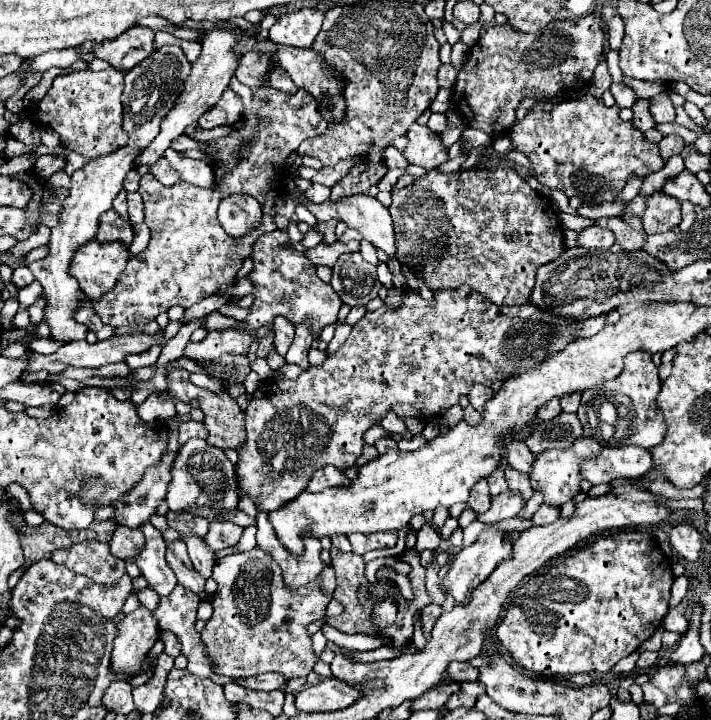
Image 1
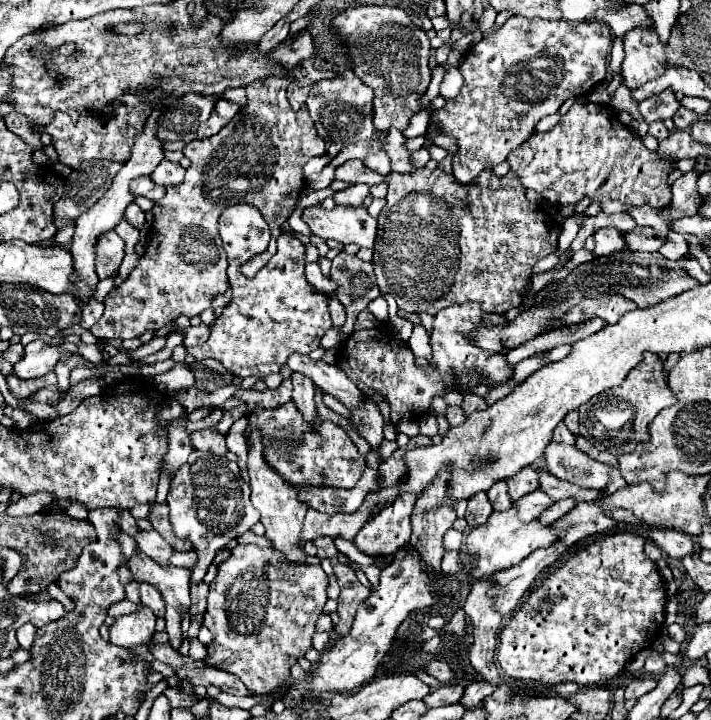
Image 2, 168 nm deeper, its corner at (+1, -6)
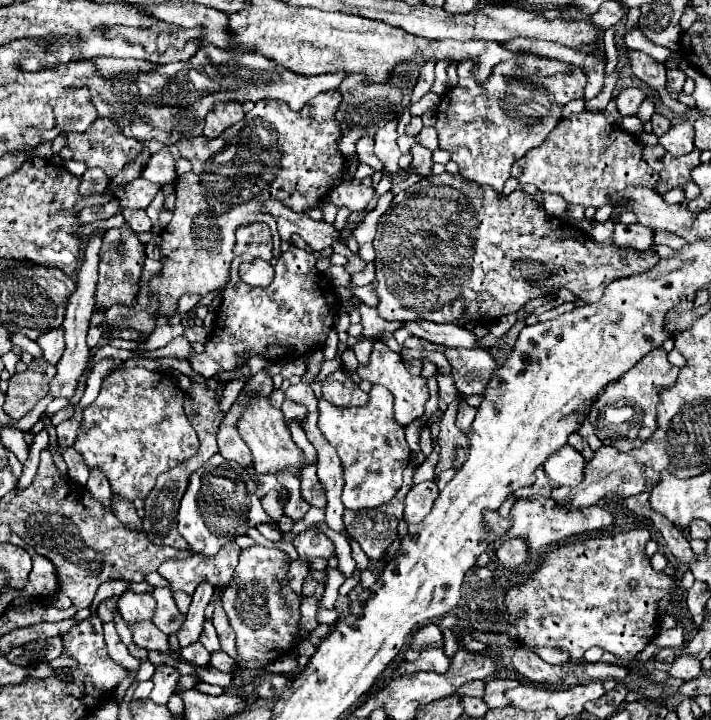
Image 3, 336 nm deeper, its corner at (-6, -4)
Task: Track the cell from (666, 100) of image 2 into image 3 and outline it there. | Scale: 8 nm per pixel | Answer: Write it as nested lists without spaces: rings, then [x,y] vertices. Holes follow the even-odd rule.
[[[670,68],[668,70],[668,92],[670,92],[672,98],[676,98],[682,92],[684,80],[686,80],[686,74],[680,68]]]

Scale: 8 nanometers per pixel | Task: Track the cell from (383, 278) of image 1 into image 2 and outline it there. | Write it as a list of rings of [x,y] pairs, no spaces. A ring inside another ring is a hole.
[[[382,295],[371,301],[367,307],[378,321],[388,323],[388,304]]]

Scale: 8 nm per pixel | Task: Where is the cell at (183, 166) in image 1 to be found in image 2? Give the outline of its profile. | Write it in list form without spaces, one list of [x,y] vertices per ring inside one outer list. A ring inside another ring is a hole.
[[[161,160],[161,164],[157,164],[157,168],[153,170],[151,178],[157,184],[169,186],[169,184],[179,184],[185,178],[185,168],[177,162],[169,162],[169,160]]]

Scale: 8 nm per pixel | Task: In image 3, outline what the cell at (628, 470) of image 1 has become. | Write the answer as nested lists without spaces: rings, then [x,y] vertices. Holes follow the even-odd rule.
[[[568,444],[556,452],[556,456],[544,462],[544,474],[556,486],[576,486],[584,478],[586,462],[580,458],[580,452],[572,450]]]

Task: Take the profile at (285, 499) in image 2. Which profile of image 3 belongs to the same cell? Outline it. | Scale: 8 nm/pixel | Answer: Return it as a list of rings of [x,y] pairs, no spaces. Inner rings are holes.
[[[248,394],[248,396],[250,396],[250,402],[246,402],[244,412],[238,418],[236,426],[238,426],[238,432],[240,432],[242,440],[252,450],[252,460],[254,460],[256,474],[258,476],[264,476],[264,474],[274,474],[276,476],[284,466],[290,466],[292,470],[300,470],[300,466],[304,462],[304,454],[294,444],[294,440],[290,438],[290,430],[286,428],[282,410],[272,406],[268,396],[256,396],[256,394]]]

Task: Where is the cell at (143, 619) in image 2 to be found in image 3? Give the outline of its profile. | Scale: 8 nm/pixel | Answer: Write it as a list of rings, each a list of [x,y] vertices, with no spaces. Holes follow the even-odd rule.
[[[126,590],[118,598],[118,610],[128,624],[132,624],[132,620],[150,620],[154,608],[156,600],[150,594],[136,594],[132,590]]]

